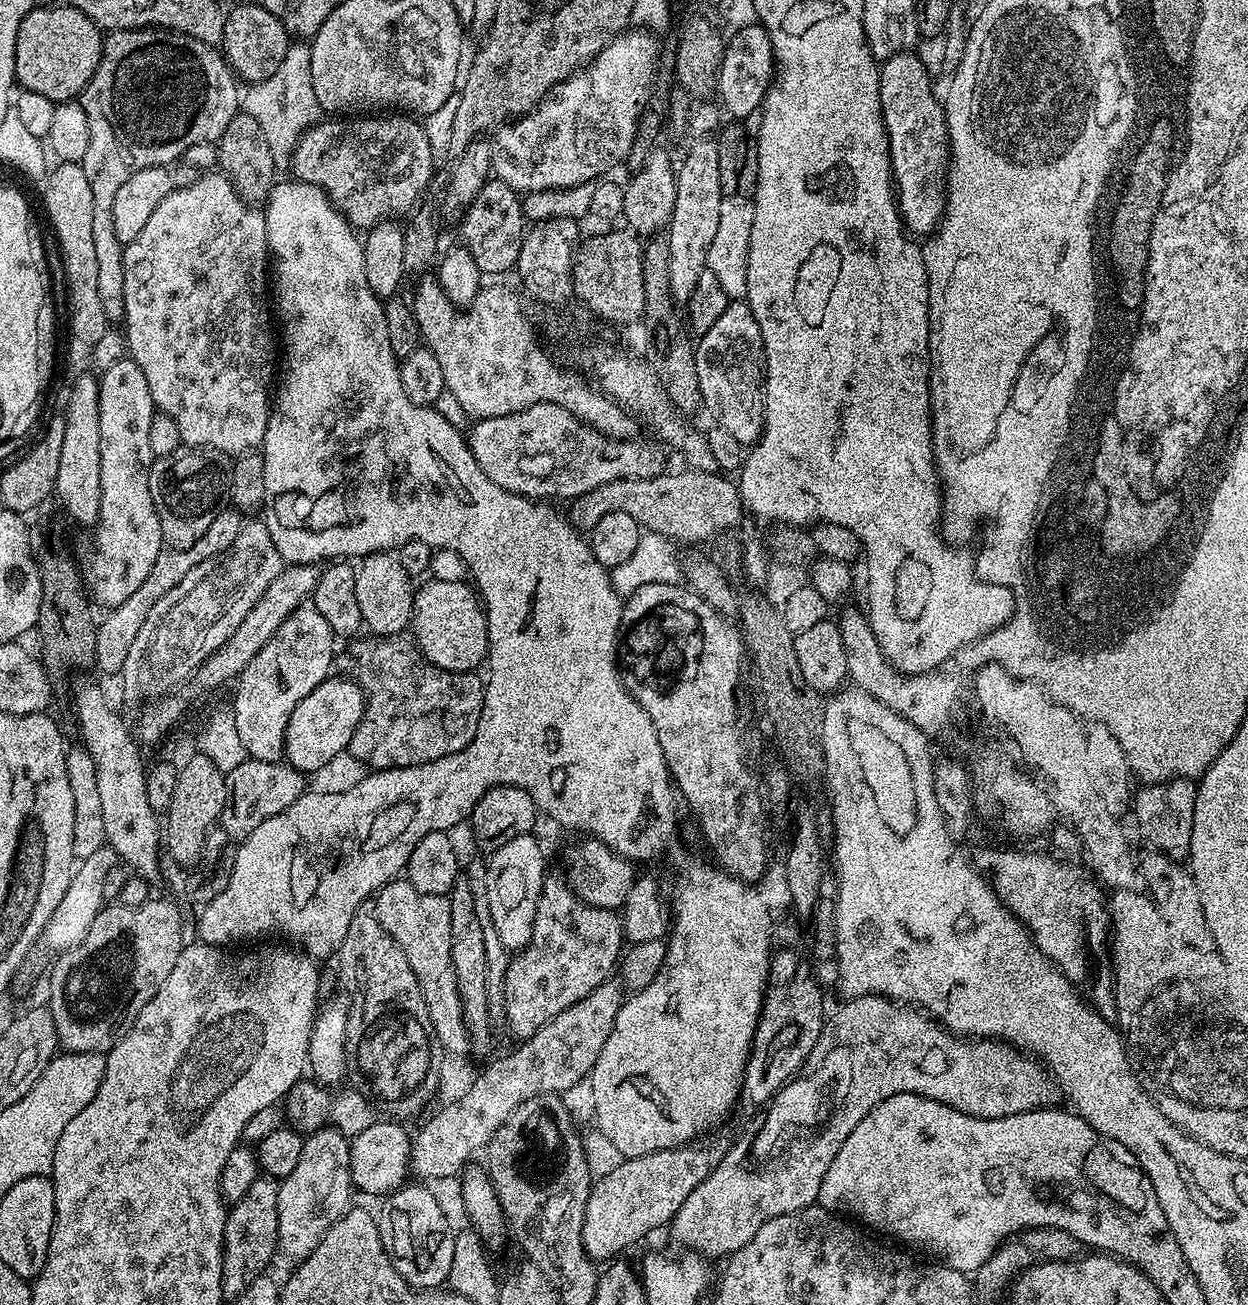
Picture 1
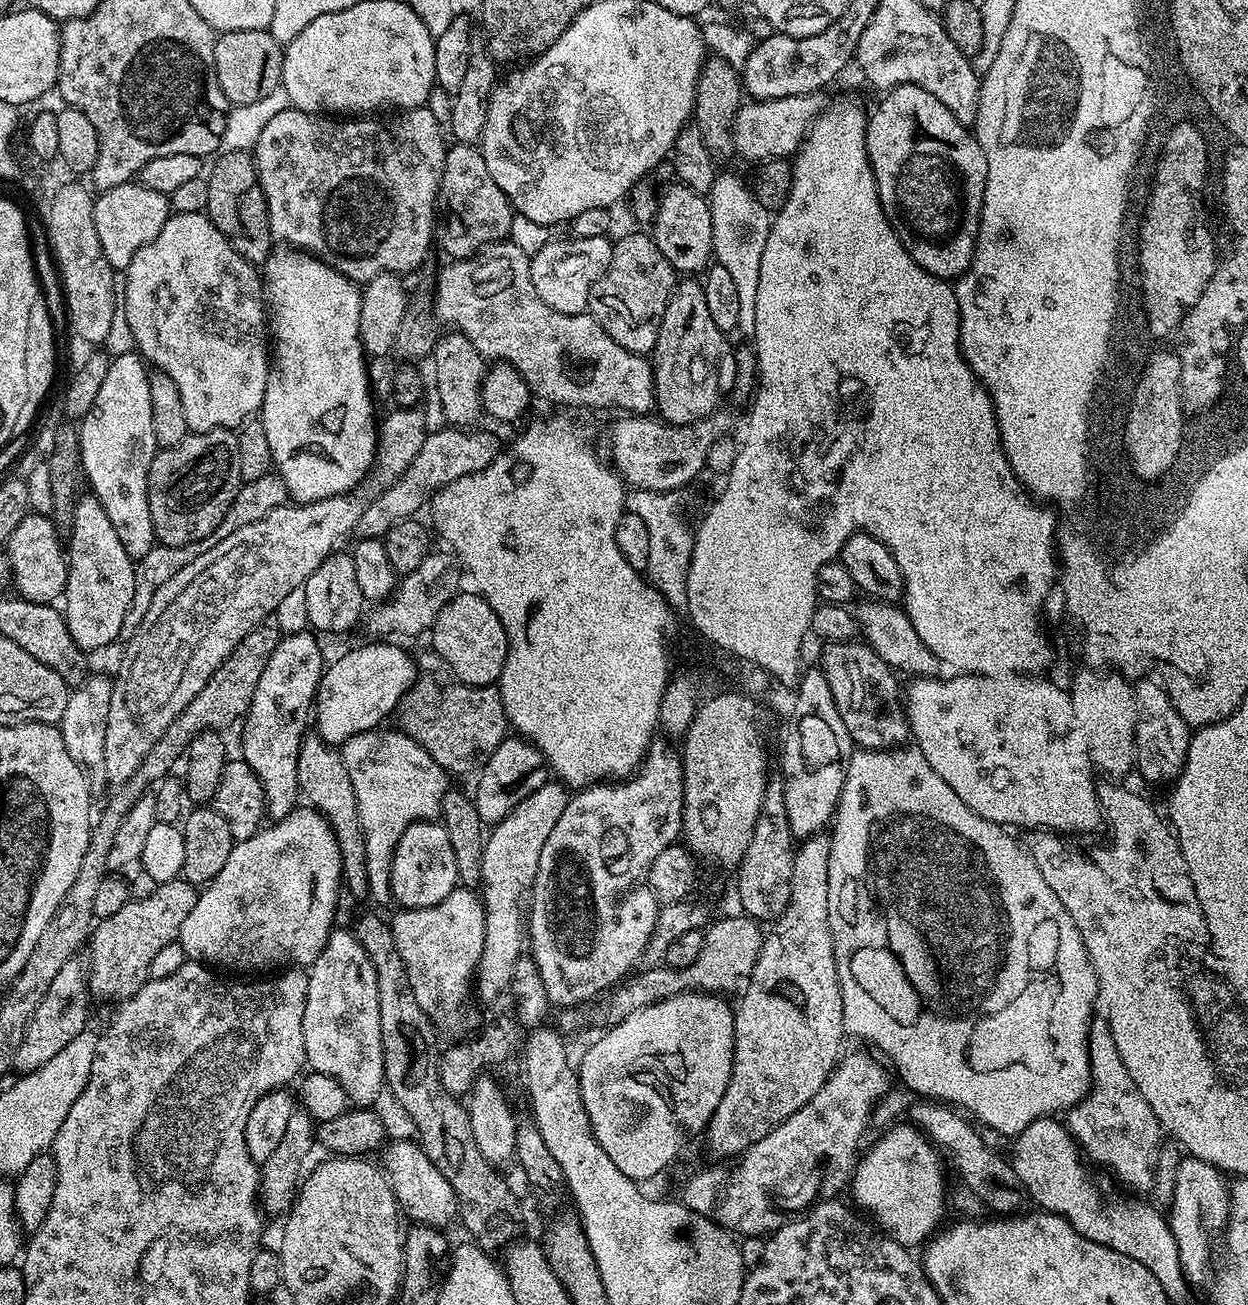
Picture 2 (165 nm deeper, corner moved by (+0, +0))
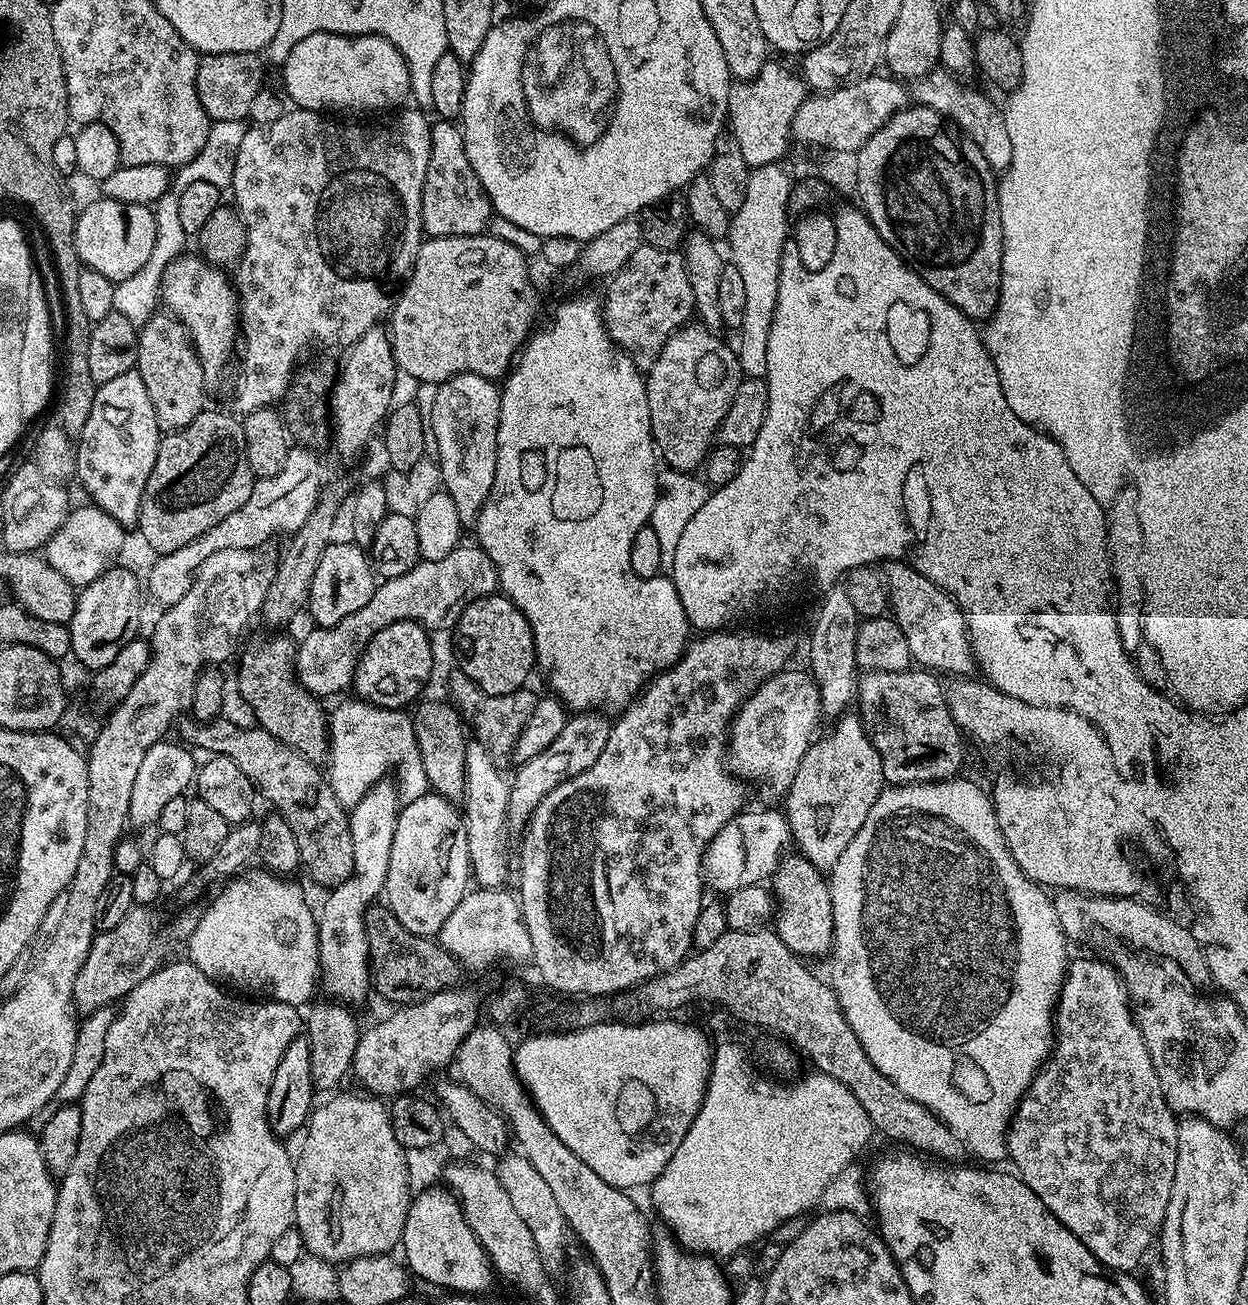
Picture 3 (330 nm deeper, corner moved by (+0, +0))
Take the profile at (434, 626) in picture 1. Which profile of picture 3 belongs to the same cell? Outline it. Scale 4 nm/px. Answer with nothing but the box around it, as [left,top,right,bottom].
[454,594,536,696]

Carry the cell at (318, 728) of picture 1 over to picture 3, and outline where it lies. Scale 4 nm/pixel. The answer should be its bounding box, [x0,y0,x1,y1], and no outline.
[355,620,433,709]

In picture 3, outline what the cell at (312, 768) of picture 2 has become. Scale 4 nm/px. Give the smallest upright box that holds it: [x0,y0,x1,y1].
[236,634,328,762]

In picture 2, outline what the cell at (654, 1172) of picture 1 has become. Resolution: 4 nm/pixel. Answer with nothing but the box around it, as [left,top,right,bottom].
[706,835,845,1157]

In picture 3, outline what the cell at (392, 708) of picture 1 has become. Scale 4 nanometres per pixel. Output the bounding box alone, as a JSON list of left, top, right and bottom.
[450,674,538,758]

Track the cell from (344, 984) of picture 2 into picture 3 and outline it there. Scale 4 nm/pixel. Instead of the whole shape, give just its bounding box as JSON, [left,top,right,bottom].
[316,780,402,1006]

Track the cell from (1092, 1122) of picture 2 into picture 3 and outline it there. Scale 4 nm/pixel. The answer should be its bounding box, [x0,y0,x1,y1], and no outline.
[1007,959,1178,1274]

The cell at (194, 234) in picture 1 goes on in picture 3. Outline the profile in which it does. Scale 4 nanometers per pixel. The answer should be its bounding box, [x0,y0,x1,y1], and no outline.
[159,254,240,386]

